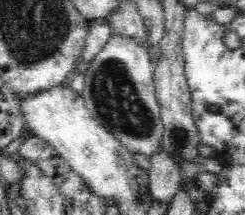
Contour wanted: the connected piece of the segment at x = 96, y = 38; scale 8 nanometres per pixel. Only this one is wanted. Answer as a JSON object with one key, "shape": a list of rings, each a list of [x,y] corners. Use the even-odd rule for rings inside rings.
{"shape":[[[89,19],[86,22],[87,34],[85,37],[84,49],[82,50],[81,60],[76,66],[75,73],[85,74],[92,63],[102,52],[102,48],[113,36],[112,28],[106,19]]]}

